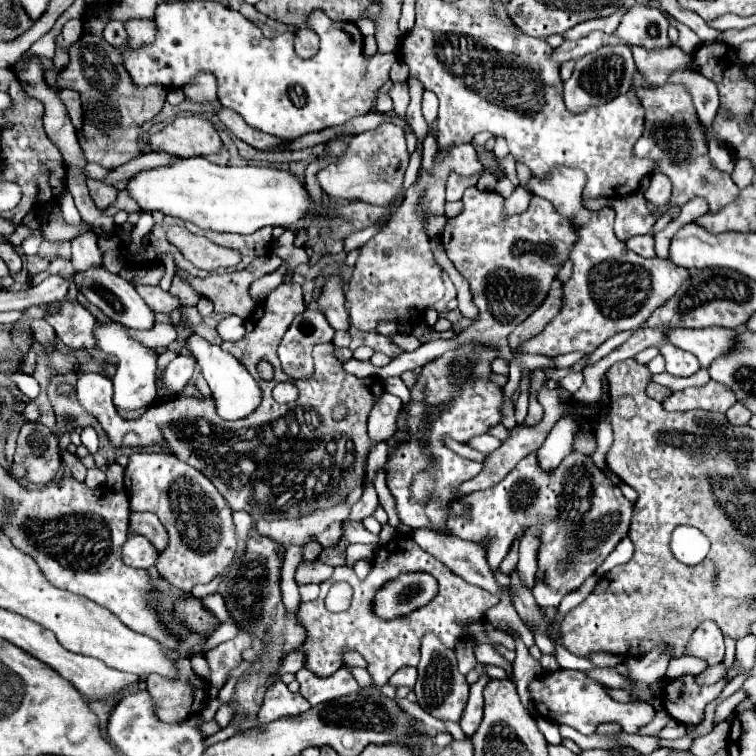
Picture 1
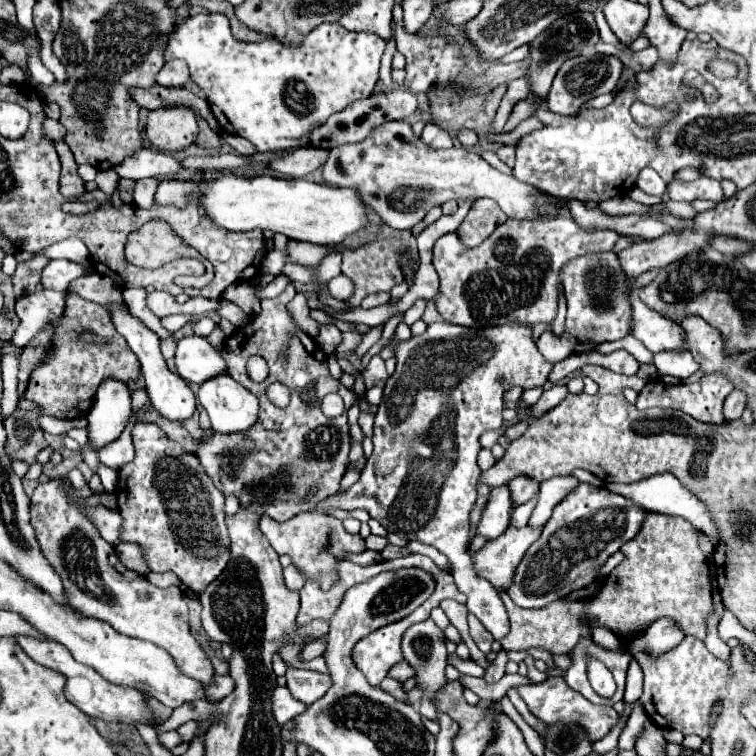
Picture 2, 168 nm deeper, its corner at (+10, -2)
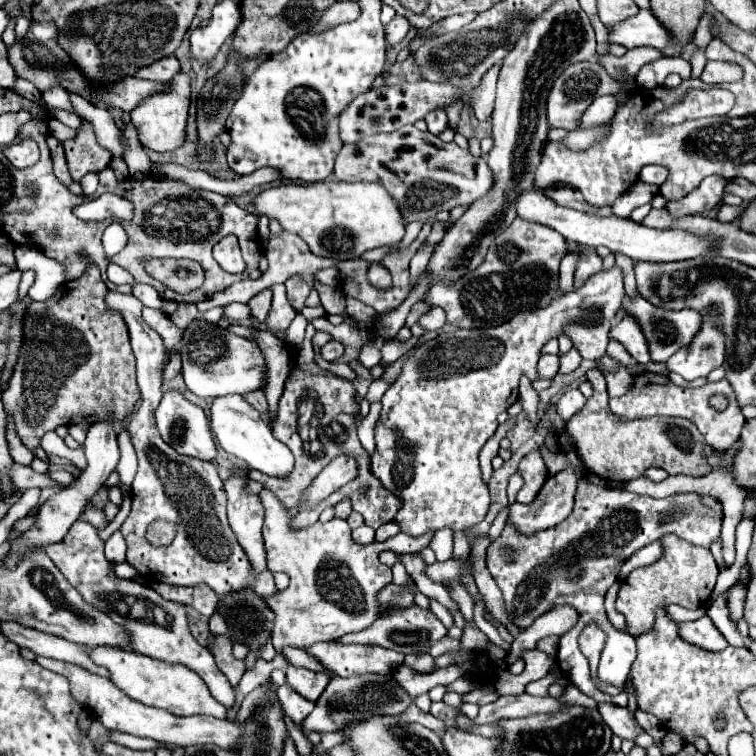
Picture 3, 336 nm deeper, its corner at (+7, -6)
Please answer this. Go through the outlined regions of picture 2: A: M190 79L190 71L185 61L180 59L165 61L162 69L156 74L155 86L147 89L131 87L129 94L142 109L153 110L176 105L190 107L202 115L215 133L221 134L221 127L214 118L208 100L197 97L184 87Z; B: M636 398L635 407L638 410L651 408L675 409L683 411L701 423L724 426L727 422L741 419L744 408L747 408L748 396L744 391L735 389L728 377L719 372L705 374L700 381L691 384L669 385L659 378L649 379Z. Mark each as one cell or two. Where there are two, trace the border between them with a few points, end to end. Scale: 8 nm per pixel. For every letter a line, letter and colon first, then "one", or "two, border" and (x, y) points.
A: two, border (156, 84), (170, 86), (183, 87)
B: two, border (734, 389), (723, 400), (722, 412), (723, 417), (727, 421)

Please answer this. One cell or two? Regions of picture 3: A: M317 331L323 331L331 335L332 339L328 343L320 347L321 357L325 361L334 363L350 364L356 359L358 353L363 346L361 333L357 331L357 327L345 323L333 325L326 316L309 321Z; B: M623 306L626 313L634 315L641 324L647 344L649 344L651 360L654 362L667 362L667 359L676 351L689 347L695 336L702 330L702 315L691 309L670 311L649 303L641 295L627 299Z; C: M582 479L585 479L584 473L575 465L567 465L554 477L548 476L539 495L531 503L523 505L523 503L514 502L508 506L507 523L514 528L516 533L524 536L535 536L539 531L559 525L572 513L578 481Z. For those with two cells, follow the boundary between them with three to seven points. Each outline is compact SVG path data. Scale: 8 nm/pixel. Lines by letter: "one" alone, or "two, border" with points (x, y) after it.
A: two, border (332, 339), (336, 339), (344, 348), (343, 354), (333, 361)
B: one
C: one

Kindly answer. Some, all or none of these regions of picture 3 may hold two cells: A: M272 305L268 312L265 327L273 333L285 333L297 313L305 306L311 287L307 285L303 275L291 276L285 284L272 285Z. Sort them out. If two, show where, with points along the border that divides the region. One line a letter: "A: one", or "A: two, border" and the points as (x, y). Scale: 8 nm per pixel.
A: two, border (285, 284), (288, 303), (296, 313)

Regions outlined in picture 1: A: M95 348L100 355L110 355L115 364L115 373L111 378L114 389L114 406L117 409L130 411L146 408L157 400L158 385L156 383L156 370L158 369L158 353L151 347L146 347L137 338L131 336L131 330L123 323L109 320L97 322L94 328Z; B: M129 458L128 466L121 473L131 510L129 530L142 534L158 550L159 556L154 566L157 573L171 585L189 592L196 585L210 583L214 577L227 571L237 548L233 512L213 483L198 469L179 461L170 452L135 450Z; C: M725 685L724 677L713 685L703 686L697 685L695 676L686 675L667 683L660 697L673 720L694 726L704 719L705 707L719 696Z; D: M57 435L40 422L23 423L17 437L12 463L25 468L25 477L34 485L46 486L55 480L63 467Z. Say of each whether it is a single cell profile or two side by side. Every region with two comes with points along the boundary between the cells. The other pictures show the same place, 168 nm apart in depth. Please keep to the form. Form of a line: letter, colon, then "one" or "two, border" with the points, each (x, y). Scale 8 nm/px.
A: one
B: two, border (131, 512), (148, 511), (157, 517), (168, 537), (166, 546), (161, 553)
C: one
D: one

